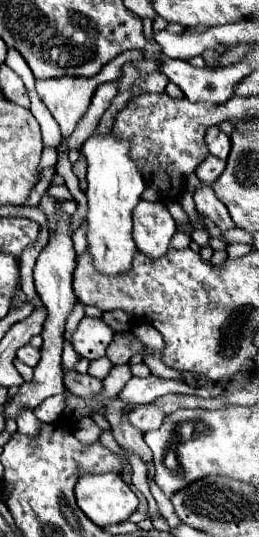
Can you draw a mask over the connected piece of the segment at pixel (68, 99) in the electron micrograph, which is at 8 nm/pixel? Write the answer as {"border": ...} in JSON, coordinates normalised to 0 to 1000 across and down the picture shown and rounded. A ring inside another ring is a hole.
{"border":[[[506,93],[456,102],[444,110],[409,119],[394,130],[355,145],[328,143],[232,143],[224,147],[178,147],[178,151],[139,151],[139,173],[154,177],[162,192],[193,203],[193,210],[208,214],[208,222],[224,225],[232,240],[239,240],[239,255],[263,259],[270,248],[286,244],[293,229],[317,222],[317,214],[332,210],[347,184],[371,169],[371,162],[394,155],[432,153],[467,142],[467,125],[486,115],[541,114],[556,106],[548,95]]]}

